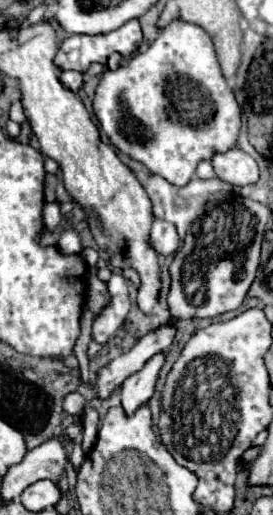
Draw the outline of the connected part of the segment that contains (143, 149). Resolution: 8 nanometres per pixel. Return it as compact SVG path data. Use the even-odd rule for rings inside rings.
M181 19L171 21L147 51L133 55L117 71L103 73L93 97L93 111L113 147L173 185L191 181L199 161L229 151L241 127L239 107L221 75L211 37L199 25ZM181 83L201 91L201 99L209 103L209 115L201 123L185 123L173 111L173 99L177 99L173 91Z

